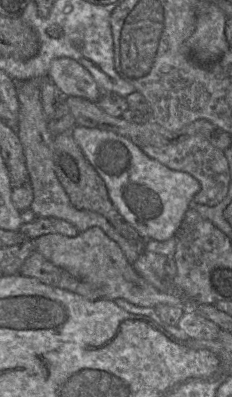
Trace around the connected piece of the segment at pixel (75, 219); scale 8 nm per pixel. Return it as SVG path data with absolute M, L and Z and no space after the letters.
M34 79L17 82L17 96L19 112L17 134L23 145L26 166L29 173L29 183L33 189L33 201L29 209L30 216L37 218L52 217L62 219L81 233L92 227L100 228L110 239L118 244L127 261L133 265L144 251L145 242L132 242L123 237L113 225L102 215L94 211L77 209L70 201L65 189L61 185L54 170L53 163L53 137L48 129L48 118L40 96L40 84Z

